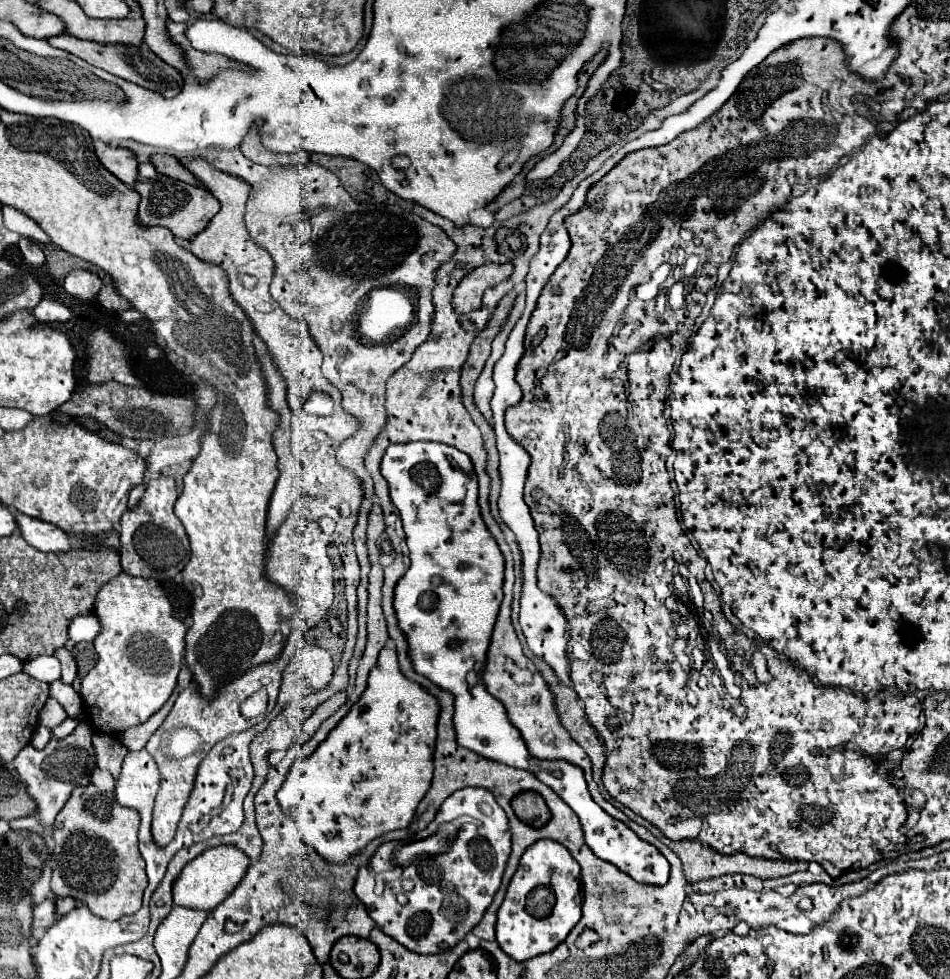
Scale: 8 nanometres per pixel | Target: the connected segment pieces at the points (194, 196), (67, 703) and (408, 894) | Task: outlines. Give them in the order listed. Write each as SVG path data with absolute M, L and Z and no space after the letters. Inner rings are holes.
M168 176L156 180L140 180L136 182L134 190L142 196L140 222L146 226L164 226L180 240L194 238L198 232L206 228L210 218L220 210L220 202L206 188L178 182Z
M60 680L52 682L52 684L50 684L50 696L56 698L56 700L62 704L62 708L64 708L66 714L68 714L68 718L76 718L76 716L80 718L80 716L84 714L82 698L80 698L80 694L78 694L70 684L64 684L64 682L60 682Z
M462 788L448 796L436 818L426 830L418 832L418 836L430 836L442 822L452 822L456 818L464 818L464 822L448 852L402 868L402 876L384 882L382 892L378 892L376 876L394 868L392 854L398 846L398 842L384 842L370 864L360 868L354 884L354 894L366 906L378 928L418 954L438 954L464 940L464 936L482 920L484 910L492 904L510 856L508 818L496 804L494 796L484 788ZM480 806L488 806L490 810L482 812ZM408 884L412 886L408 888Z

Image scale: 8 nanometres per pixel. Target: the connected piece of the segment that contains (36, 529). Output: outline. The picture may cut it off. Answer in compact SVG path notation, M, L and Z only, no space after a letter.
M14 512L14 518L16 518L22 538L30 546L34 546L42 552L66 552L70 548L86 546L86 542L80 542L80 540L64 534L58 526L48 524L44 520L36 520L36 518L30 518L20 512Z

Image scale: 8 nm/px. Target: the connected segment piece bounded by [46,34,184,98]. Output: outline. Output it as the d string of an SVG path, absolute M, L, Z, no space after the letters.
M58 34L58 36L50 36L46 38L46 42L54 48L62 48L98 68L104 68L106 72L112 72L114 76L122 76L124 80L130 80L134 84L140 84L144 88L150 88L154 92L160 92L164 94L166 98L172 98L174 94L178 94L182 90L182 74L172 68L170 64L166 64L162 58L158 58L148 46L146 42L140 44L140 46L126 46L126 44L100 44L100 42L94 42L94 40L80 40L76 36L70 36L70 34Z

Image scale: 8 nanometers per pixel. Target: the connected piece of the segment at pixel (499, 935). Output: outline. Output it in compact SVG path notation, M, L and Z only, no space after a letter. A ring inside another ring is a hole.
M538 840L534 842L520 858L520 866L516 874L510 880L506 898L498 910L498 922L496 922L496 940L500 948L514 958L516 962L526 962L538 954L554 950L560 942L566 940L568 932L578 924L582 912L578 906L578 896L582 894L580 884L580 866L574 862L572 854L558 844L556 840Z

